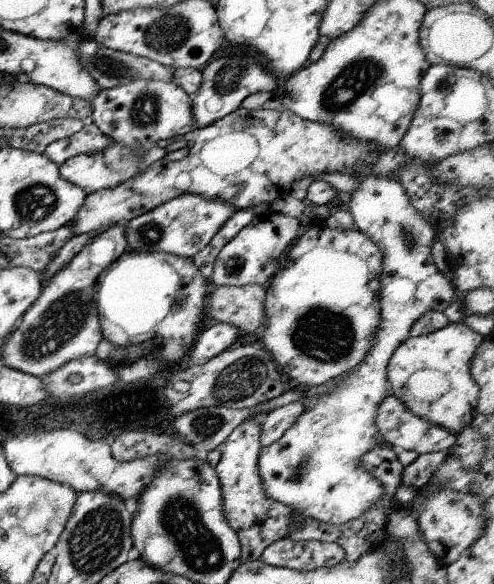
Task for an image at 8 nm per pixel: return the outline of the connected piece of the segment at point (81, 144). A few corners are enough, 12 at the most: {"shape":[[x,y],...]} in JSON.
{"shape":[[93,123],[49,143],[42,154],[56,165],[99,152],[114,142]]}

